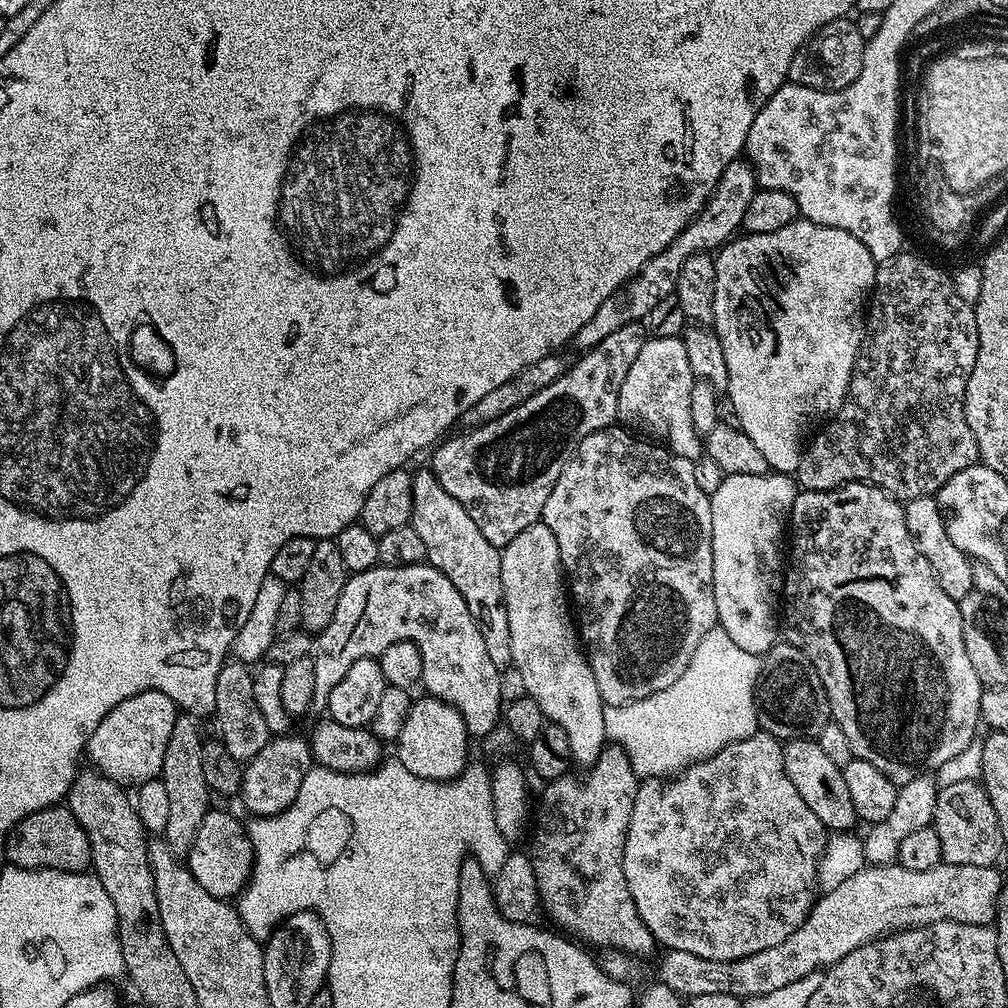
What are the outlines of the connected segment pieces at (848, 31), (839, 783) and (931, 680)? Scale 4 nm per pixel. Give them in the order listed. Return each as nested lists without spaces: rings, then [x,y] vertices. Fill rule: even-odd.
[[[841,18],[826,22],[826,26],[819,28],[794,54],[790,62],[788,80],[793,84],[810,86],[814,90],[842,90],[850,86],[850,82],[854,82],[854,78],[858,78],[858,74],[862,72],[865,43],[862,34],[858,34],[855,19]]]
[[[786,740],[782,744],[784,753],[782,762],[786,770],[786,778],[794,782],[794,790],[802,794],[802,802],[814,810],[818,822],[822,822],[829,833],[847,832],[855,829],[858,817],[854,810],[854,801],[850,798],[850,789],[846,786],[846,778],[837,764],[822,750],[815,740]]]
[[[843,484],[840,488],[831,488],[825,492],[797,491],[796,500],[790,513],[790,544],[792,553],[786,556],[786,571],[782,585],[782,636],[787,643],[798,646],[806,658],[814,666],[822,686],[826,690],[828,705],[832,711],[831,719],[850,738],[850,750],[857,760],[870,762],[870,766],[878,766],[882,774],[892,779],[899,786],[910,782],[918,775],[918,770],[935,770],[944,762],[959,754],[977,739],[976,727],[981,727],[980,694],[982,685],[978,674],[974,674],[974,665],[966,655],[966,646],[962,643],[962,626],[965,613],[960,613],[961,605],[942,586],[938,586],[938,578],[926,562],[926,558],[918,550],[910,530],[906,526],[904,504],[895,496],[889,496],[881,488],[872,484]]]

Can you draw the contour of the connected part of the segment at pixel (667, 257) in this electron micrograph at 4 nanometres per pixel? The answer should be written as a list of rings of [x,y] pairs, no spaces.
[[[747,159],[731,160],[726,170],[722,170],[722,178],[718,178],[712,196],[704,203],[704,209],[696,213],[694,219],[670,242],[670,246],[650,258],[622,287],[614,290],[614,294],[610,294],[610,298],[606,298],[602,306],[598,306],[594,318],[590,318],[590,322],[586,322],[586,326],[576,332],[574,344],[580,347],[579,351],[588,352],[598,346],[602,338],[610,338],[614,330],[622,330],[622,326],[643,321],[644,316],[650,314],[651,308],[661,298],[675,293],[678,274],[682,274],[682,265],[686,258],[690,258],[690,254],[713,250],[719,244],[726,243],[736,231],[739,233],[743,229],[750,198],[754,198],[757,190],[756,173]]]

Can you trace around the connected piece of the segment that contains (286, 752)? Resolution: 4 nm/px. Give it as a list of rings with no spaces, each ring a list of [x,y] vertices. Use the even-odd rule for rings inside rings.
[[[276,734],[266,742],[252,760],[243,765],[244,777],[240,783],[238,800],[253,817],[276,816],[284,812],[298,798],[298,786],[313,767],[312,749],[309,741],[293,734]]]

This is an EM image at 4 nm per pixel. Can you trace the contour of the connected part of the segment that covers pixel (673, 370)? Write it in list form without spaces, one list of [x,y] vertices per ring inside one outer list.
[[[680,336],[645,339],[638,358],[634,358],[630,370],[626,370],[626,382],[622,382],[619,419],[629,420],[624,422],[633,429],[644,427],[653,432],[657,436],[653,437],[668,451],[695,462],[702,455],[702,440],[694,426],[694,418],[690,418],[693,383],[690,362],[686,362],[686,346]]]

